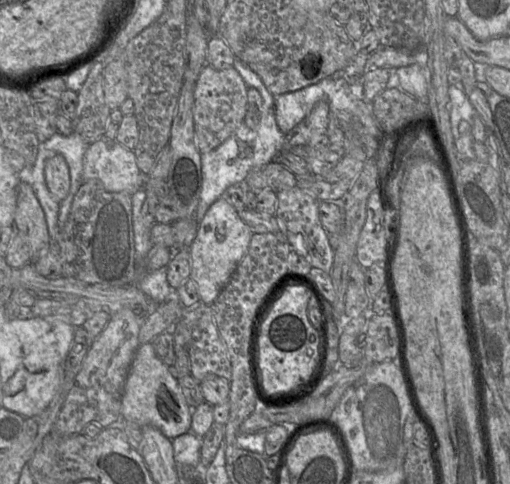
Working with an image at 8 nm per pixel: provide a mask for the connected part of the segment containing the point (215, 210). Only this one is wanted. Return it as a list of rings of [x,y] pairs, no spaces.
[[[223,198],[206,211],[190,245],[190,278],[194,281],[200,301],[211,305],[231,279],[238,263],[248,250],[252,232],[236,209]]]

